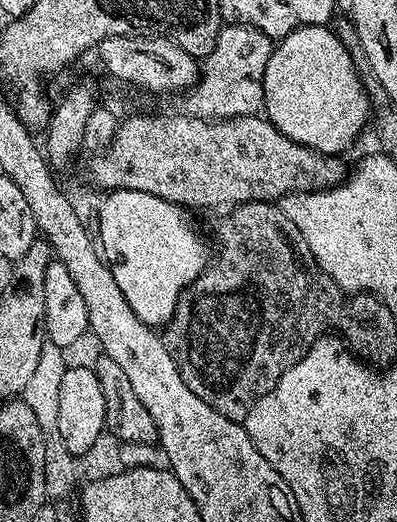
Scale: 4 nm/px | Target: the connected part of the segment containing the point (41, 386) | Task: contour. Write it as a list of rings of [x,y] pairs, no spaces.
[[[54,343],[44,344],[41,359],[37,359],[37,368],[34,369],[29,383],[25,383],[25,391],[21,400],[33,411],[37,417],[37,424],[41,427],[41,435],[45,439],[45,491],[52,502],[59,503],[62,497],[67,497],[75,489],[75,465],[77,459],[61,443],[61,431],[57,431],[57,402],[61,396],[61,379],[69,367],[69,360],[62,348]]]

